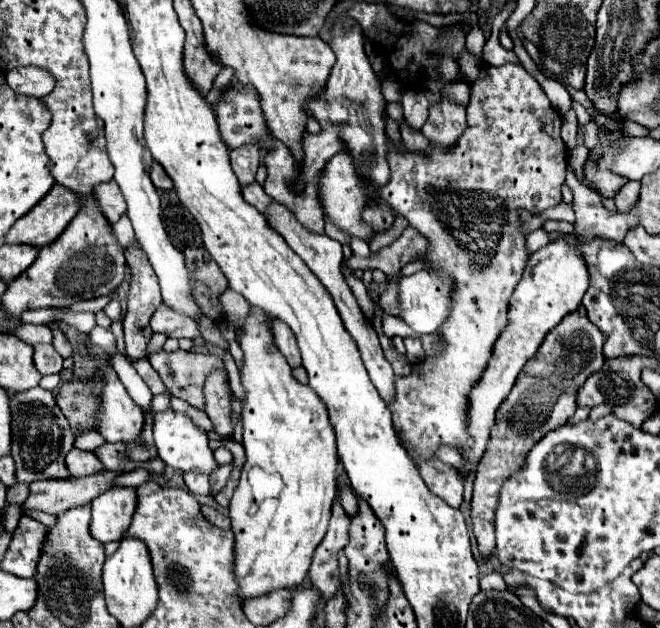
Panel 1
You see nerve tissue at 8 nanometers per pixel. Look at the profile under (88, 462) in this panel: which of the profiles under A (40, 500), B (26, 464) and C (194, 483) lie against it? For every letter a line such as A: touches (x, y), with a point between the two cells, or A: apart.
A: touches (90, 476)
B: touches (66, 464)
C: apart

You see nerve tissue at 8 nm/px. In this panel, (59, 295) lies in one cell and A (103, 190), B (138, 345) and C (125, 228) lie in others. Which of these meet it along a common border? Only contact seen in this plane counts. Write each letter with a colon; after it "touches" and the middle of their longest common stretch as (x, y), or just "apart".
A: touches (100, 208)
B: touches (124, 257)
C: touches (116, 237)

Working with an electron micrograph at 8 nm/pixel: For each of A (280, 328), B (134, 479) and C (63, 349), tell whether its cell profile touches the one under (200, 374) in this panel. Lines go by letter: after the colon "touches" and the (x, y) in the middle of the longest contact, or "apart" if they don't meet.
A: apart
B: apart
C: apart

